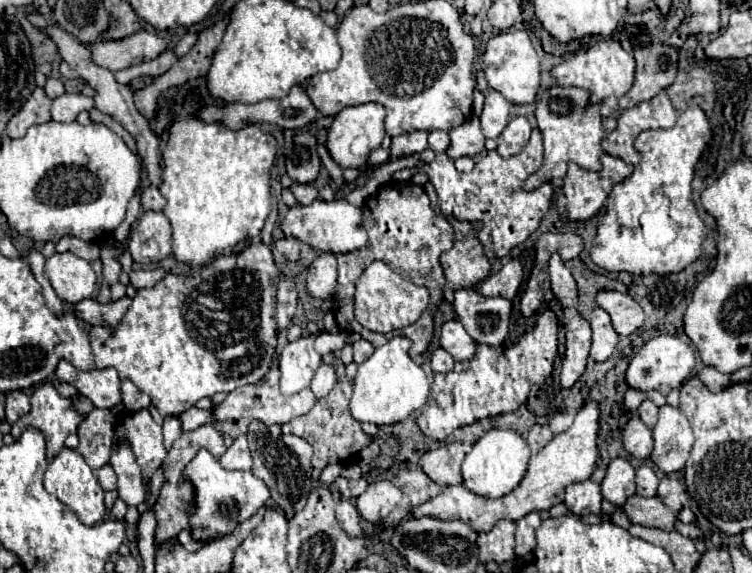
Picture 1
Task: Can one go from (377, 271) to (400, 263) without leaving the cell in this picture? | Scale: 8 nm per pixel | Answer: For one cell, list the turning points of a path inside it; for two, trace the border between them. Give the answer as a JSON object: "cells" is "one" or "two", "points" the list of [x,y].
{"cells":"two","points":[[354,303],[354,288],[359,277],[376,260],[384,261],[395,273],[401,275],[403,279],[420,284],[420,286],[425,286],[429,291]]}

